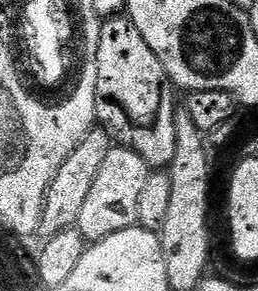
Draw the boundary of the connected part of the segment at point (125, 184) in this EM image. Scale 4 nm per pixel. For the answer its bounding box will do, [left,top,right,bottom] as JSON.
[77,147,152,243]

